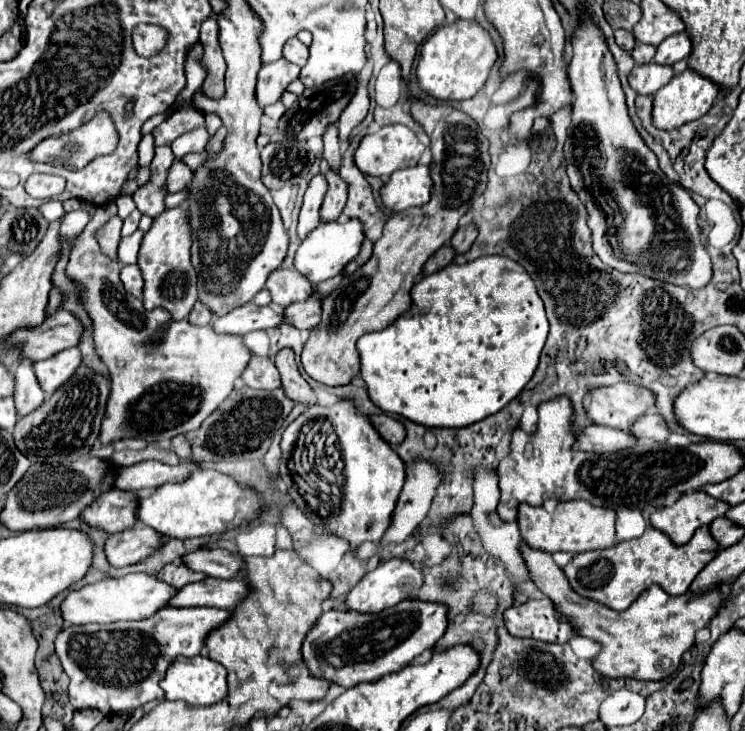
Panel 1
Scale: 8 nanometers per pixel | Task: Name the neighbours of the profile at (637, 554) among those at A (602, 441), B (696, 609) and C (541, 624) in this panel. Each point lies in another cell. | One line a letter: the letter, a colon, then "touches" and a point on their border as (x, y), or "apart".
A: apart
B: touches (612, 608)
C: apart

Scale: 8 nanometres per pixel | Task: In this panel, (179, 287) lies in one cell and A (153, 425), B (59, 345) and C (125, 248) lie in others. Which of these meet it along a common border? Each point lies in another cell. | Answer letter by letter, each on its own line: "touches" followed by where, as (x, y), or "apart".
A: touches (161, 308)
B: apart
C: touches (139, 247)

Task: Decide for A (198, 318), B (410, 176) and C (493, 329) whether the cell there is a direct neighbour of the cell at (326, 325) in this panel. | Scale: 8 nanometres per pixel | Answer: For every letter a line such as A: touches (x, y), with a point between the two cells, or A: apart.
A: apart
B: touches (424, 202)
C: touches (383, 328)

